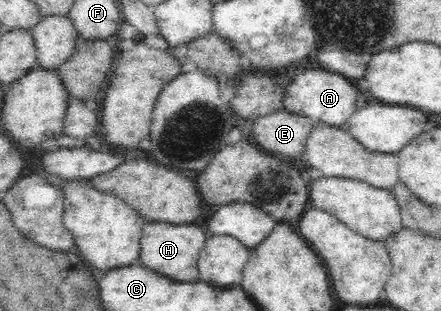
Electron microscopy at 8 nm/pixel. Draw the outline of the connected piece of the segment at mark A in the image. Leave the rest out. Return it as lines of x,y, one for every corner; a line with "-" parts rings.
319,67
319,70
307,70
291,80
285,88
283,106
291,114
313,118
315,123
343,127
346,120
357,110
357,96
359,94
354,80

